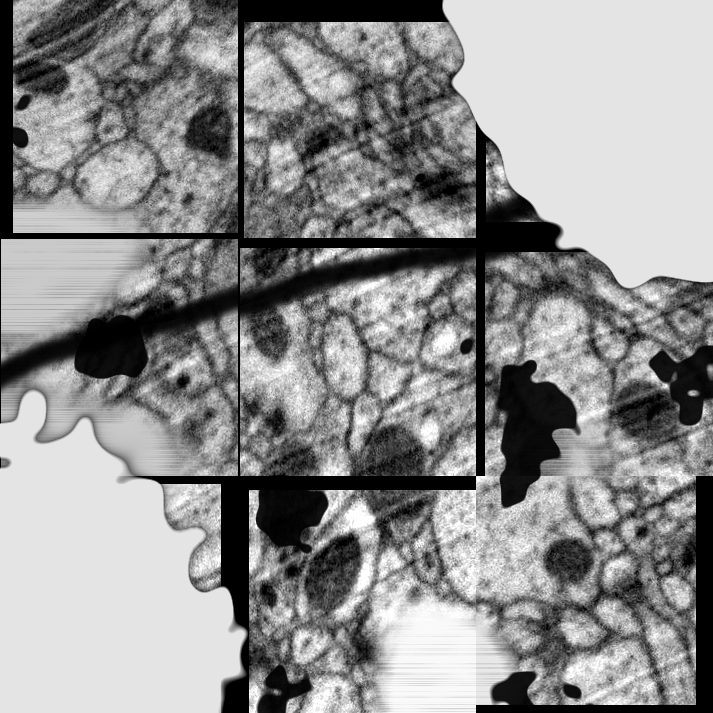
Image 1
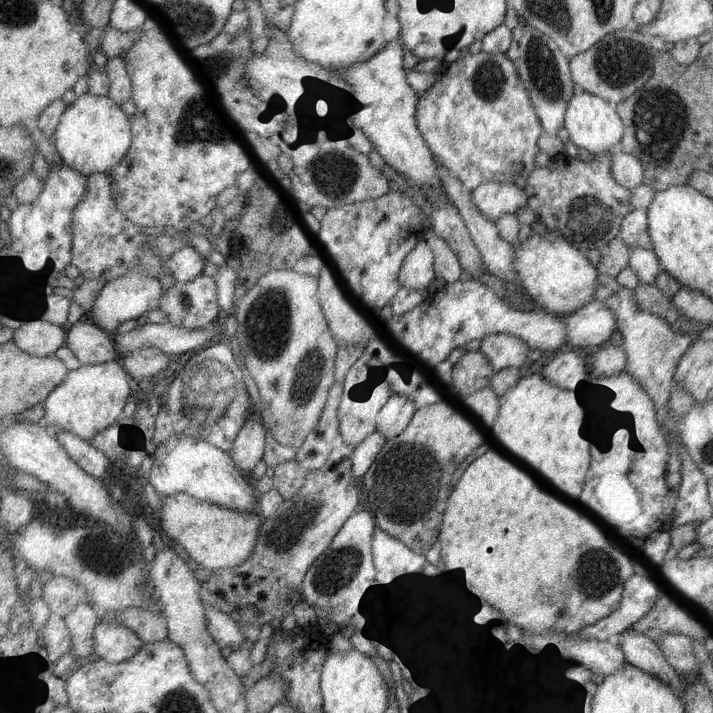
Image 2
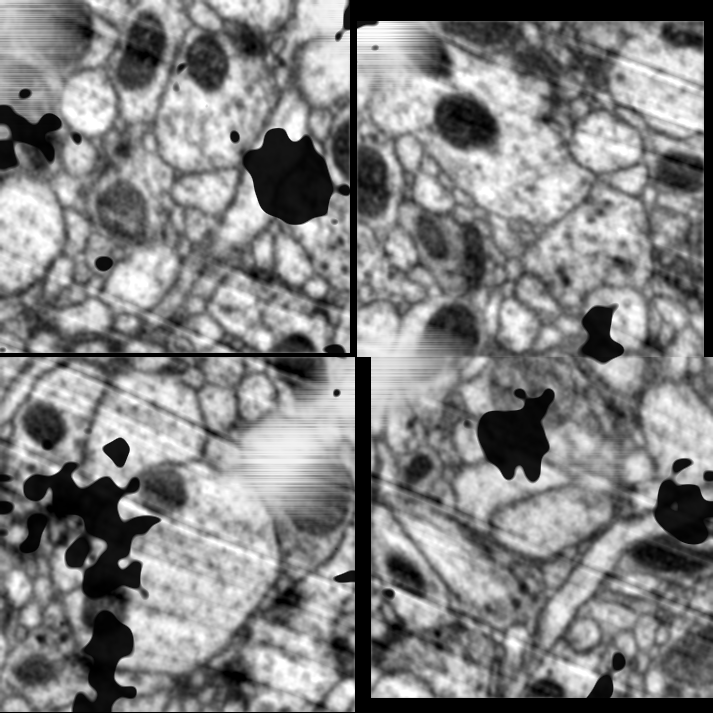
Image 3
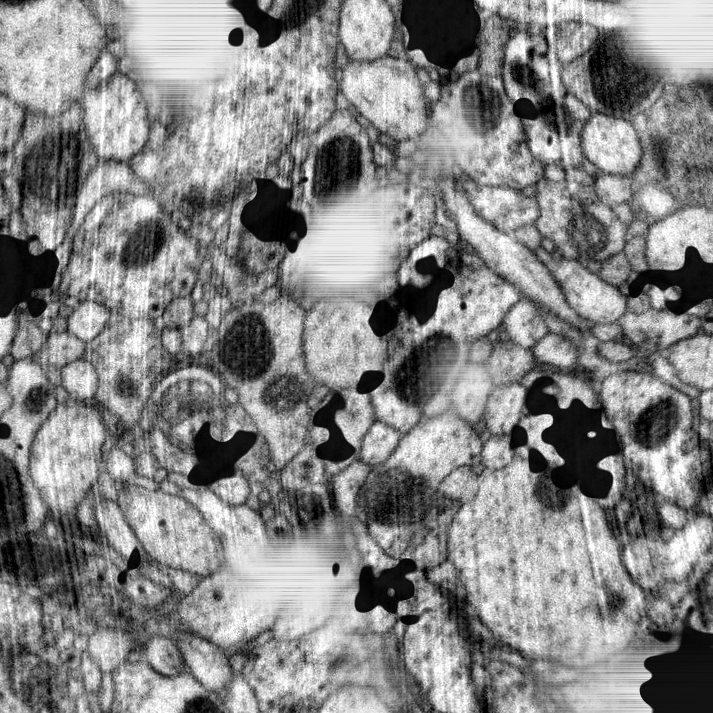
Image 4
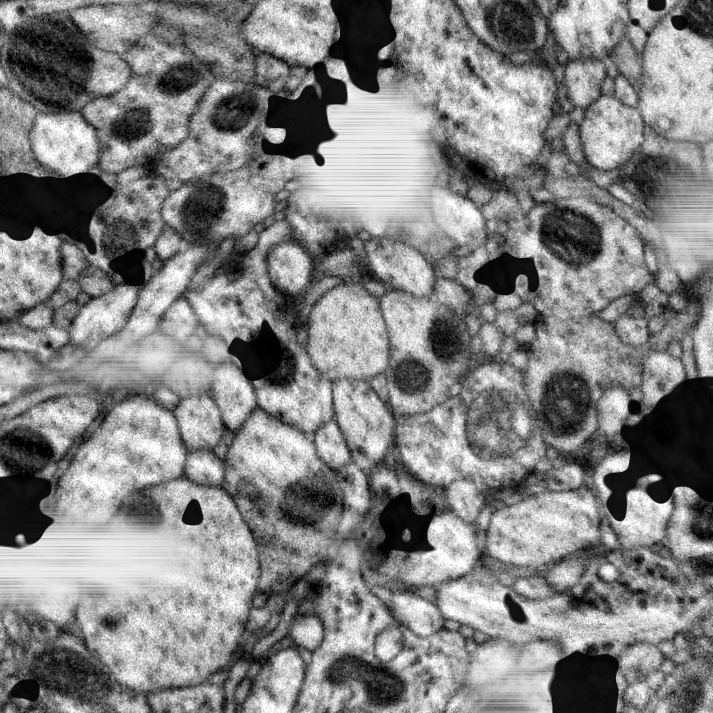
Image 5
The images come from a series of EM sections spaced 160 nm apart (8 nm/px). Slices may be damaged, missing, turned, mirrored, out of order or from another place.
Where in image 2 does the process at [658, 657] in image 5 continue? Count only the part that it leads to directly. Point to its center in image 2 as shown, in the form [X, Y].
[151, 627]

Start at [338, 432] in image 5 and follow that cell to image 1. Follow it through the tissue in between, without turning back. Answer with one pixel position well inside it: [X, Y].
[383, 379]

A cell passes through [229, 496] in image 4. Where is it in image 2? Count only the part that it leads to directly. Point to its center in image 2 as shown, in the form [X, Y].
[247, 449]

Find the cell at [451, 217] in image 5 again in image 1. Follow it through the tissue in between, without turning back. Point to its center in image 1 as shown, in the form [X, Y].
[284, 169]

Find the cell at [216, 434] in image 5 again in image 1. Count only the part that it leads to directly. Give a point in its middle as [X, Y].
[501, 342]

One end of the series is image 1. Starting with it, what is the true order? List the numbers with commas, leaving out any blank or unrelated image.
1, 2, 3, 4, 5

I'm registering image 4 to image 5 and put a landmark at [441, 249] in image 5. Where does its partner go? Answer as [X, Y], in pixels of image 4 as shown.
[265, 260]

